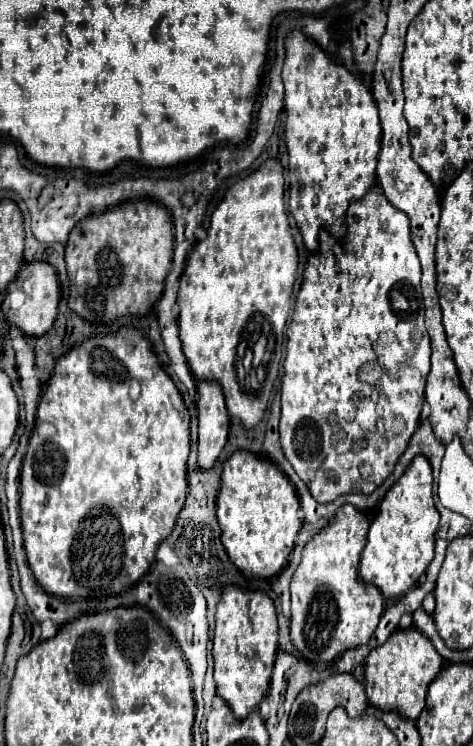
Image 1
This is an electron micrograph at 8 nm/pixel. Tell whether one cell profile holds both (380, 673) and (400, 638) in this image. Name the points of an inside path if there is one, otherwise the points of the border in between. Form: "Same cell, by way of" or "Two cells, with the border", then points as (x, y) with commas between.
Same cell, by way of (383, 653)

